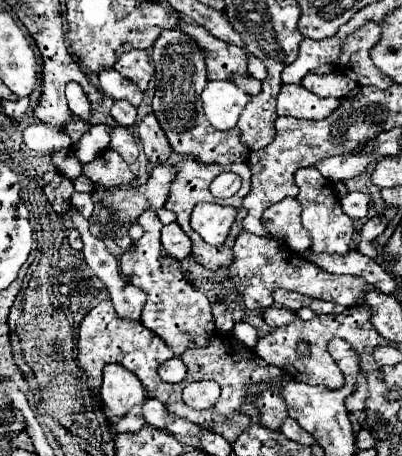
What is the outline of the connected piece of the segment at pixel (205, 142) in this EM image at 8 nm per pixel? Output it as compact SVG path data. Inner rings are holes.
M162 30L152 46L152 62L156 68L154 82L156 92L152 100L154 116L158 118L172 150L180 156L194 158L200 164L234 164L248 162L248 148L240 142L238 130L214 130L206 122L200 92L204 90L206 78L206 52L182 30Z

